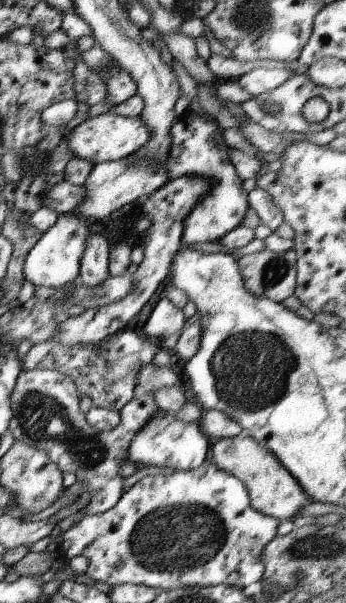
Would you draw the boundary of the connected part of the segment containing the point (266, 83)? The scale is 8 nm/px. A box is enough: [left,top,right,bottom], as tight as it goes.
[235,62,296,97]

